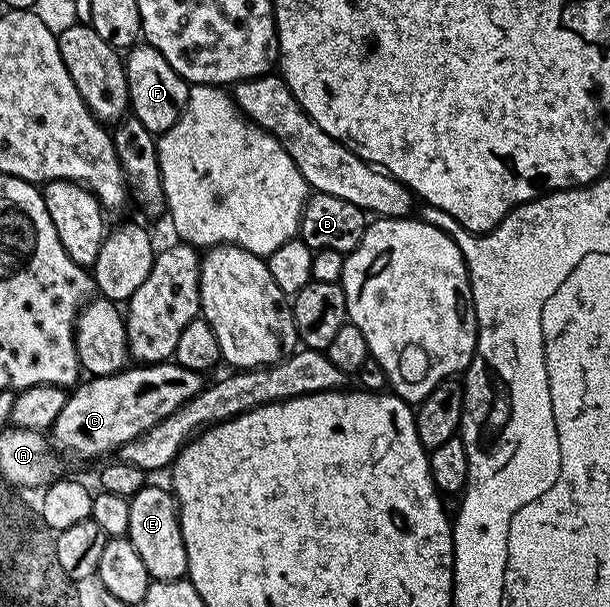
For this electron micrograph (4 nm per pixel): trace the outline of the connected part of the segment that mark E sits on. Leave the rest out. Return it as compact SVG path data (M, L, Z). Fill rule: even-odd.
M145 484L130 499L130 524L126 537L134 544L142 564L146 564L149 579L157 582L178 582L188 573L186 544L182 540L180 512L171 489Z

